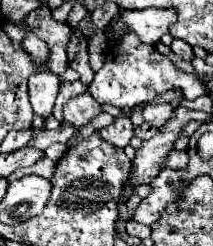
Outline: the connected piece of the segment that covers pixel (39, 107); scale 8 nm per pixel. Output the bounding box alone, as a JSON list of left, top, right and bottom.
[28,70,60,118]

